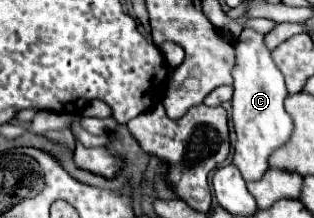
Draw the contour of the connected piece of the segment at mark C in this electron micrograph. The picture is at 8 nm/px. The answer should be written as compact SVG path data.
M245 27L235 43L235 67L233 75L233 101L231 101L231 119L237 135L233 163L241 171L245 181L257 181L269 169L267 159L269 155L281 147L289 133L293 131L293 121L283 109L283 101L289 95L285 87L283 73L273 63L271 51L265 47L263 33Z

